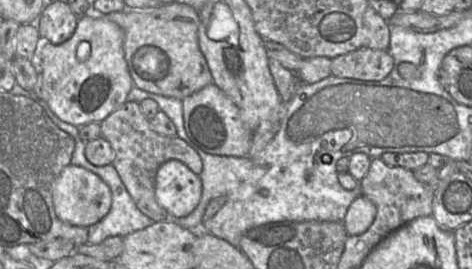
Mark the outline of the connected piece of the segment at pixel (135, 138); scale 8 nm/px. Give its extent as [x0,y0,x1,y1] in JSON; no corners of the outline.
[100,101,203,222]

